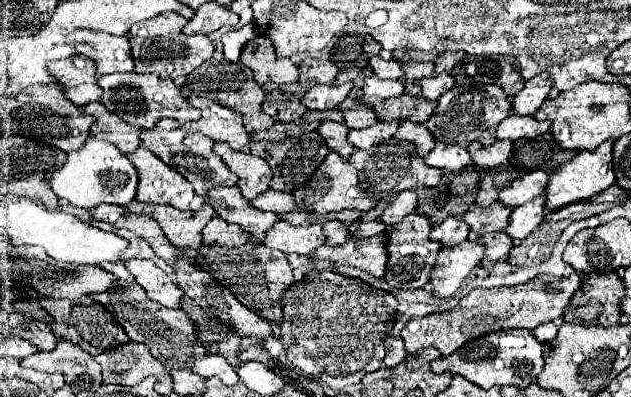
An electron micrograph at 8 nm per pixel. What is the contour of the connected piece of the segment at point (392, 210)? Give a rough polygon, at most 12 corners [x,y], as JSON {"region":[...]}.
{"region":[[403,190],[393,198],[379,220],[401,222],[419,206],[415,190]]}

